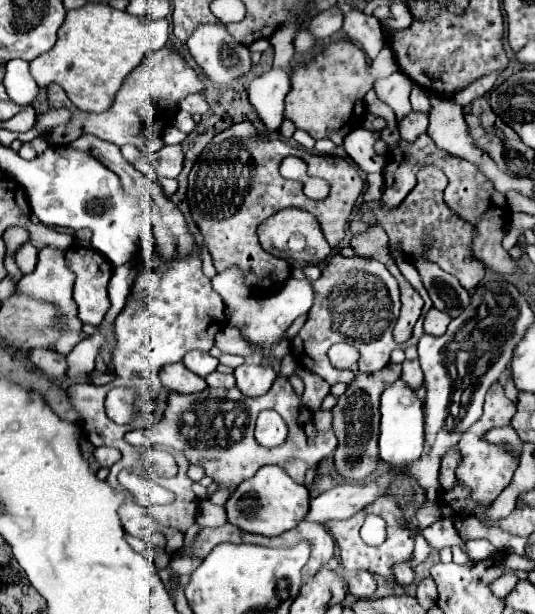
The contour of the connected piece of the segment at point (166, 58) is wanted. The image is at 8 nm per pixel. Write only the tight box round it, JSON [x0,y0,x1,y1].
[38,48,204,154]

